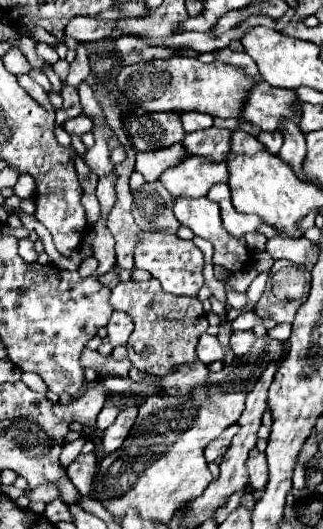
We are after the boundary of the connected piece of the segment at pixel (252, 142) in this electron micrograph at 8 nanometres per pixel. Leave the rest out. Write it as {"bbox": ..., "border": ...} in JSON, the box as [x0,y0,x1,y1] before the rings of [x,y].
{"bbox":[232,130,266,154],"border":[[[236,130],[234,136],[232,136],[232,152],[234,154],[256,154],[260,150],[266,150],[266,146],[262,146],[256,136],[248,134],[248,132],[242,132],[242,130]]]}

